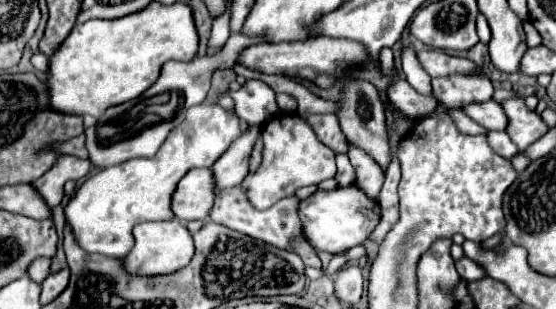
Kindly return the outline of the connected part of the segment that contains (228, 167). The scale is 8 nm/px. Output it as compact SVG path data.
M250 127L240 139L232 143L232 147L212 165L212 173L216 177L216 193L240 185L240 181L248 173L248 157L256 137L260 135L260 127Z

